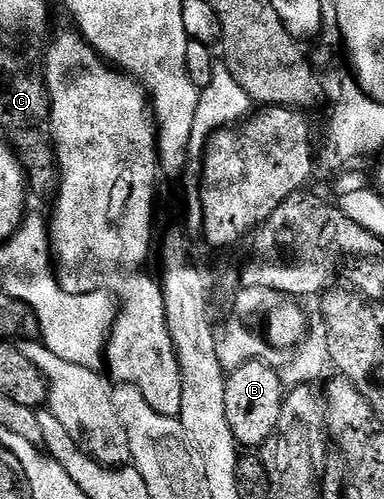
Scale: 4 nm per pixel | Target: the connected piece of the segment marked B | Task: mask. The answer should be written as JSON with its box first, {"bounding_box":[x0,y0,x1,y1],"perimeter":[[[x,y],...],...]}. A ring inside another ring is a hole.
{"bounding_box":[224,360,286,447],"perimeter":[[[262,360],[246,362],[244,366],[227,374],[224,383],[226,419],[237,446],[259,447],[278,427],[280,408],[286,396],[285,390],[280,390],[280,376],[277,370]]]}

